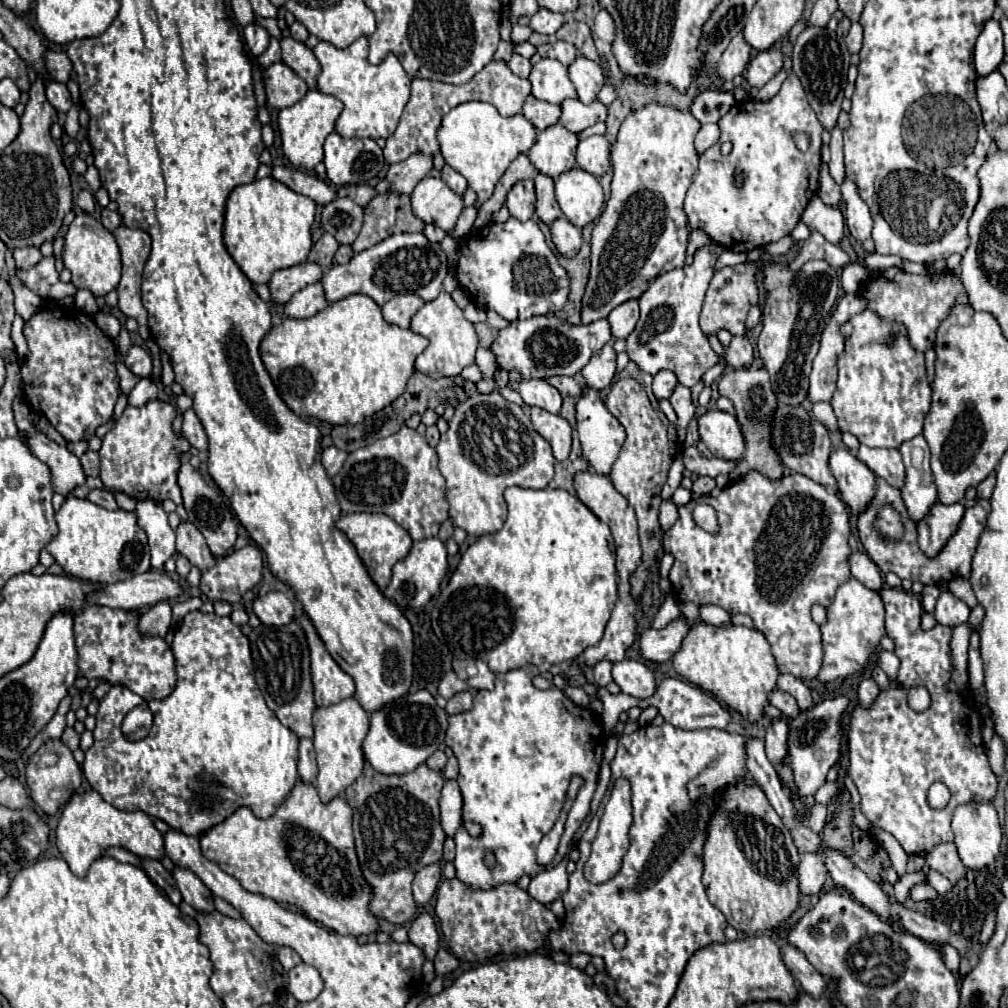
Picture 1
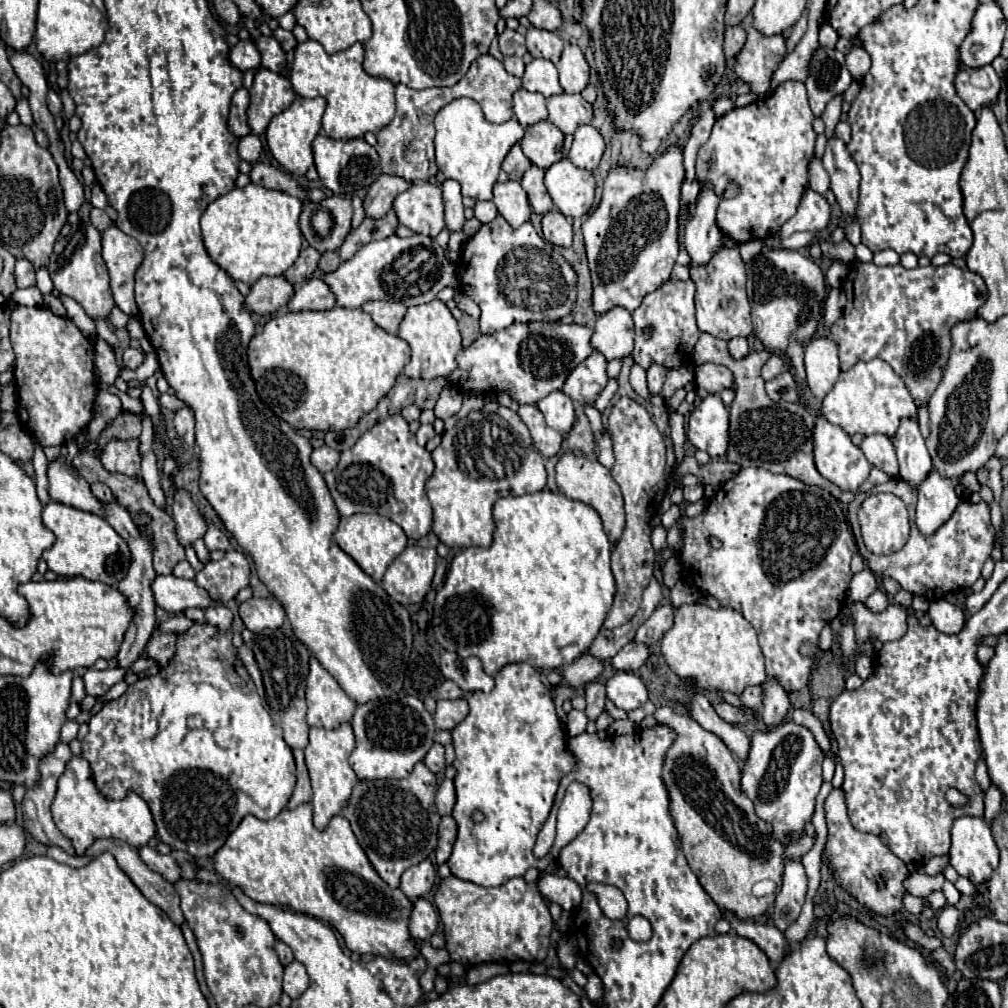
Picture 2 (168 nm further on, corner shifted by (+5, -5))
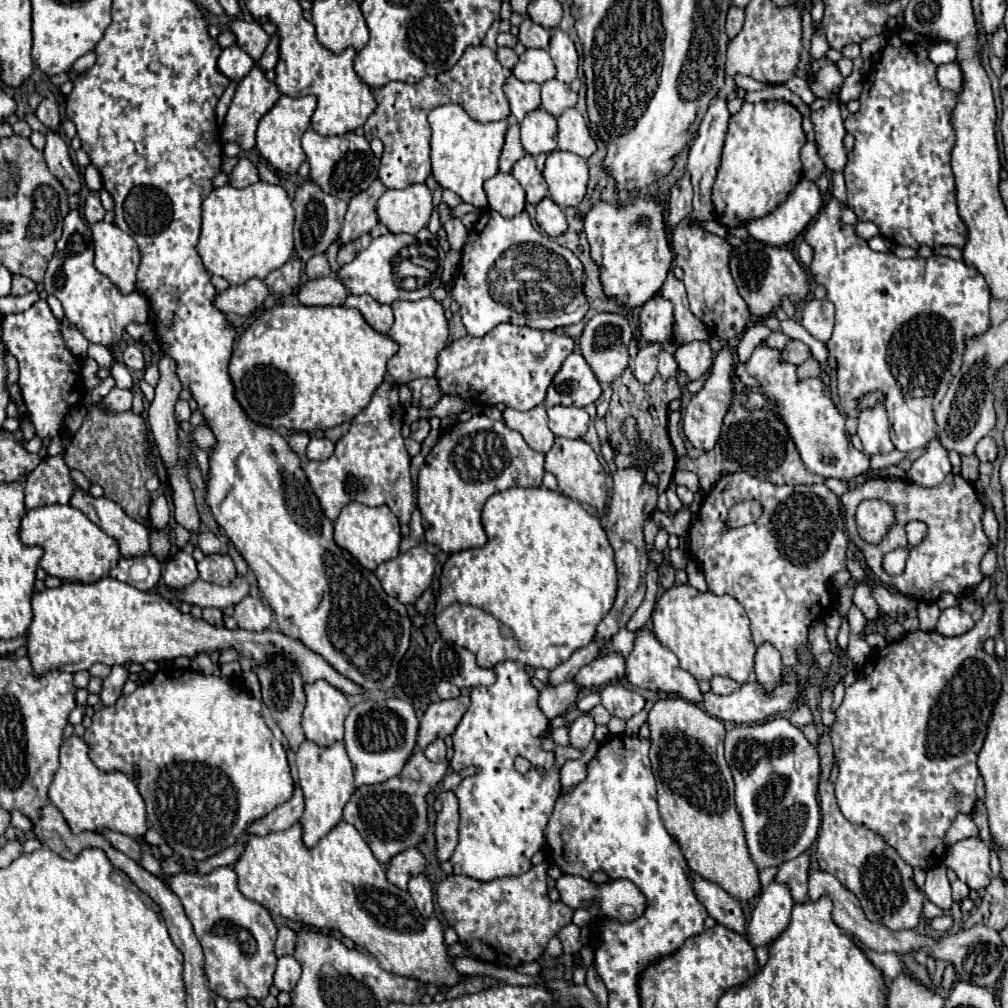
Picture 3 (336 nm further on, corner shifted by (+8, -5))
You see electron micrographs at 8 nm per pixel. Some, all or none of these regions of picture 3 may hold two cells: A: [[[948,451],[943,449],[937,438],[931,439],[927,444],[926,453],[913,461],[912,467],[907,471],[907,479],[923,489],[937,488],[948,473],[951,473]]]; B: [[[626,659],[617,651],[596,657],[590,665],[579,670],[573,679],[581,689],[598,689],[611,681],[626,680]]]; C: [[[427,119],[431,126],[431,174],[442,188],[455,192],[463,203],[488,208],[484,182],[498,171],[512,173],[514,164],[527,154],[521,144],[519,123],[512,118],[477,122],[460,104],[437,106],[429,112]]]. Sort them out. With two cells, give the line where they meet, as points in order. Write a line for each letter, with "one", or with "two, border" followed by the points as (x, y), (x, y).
A: one
B: one
C: two, border (512, 120), (505, 133), (504, 142), (498, 157), (499, 170)

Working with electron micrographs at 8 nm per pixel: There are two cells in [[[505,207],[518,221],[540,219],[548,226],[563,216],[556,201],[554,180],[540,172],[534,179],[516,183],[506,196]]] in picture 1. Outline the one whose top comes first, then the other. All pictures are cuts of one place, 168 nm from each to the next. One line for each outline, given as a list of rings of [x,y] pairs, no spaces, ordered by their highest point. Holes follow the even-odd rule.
[[[540,172],[533,180],[537,198],[535,205],[536,220],[540,219],[542,223],[550,226],[556,219],[563,216],[558,201],[556,201],[554,180]]]
[[[526,179],[516,183],[510,189],[508,196],[506,196],[505,207],[509,209],[512,217],[518,219],[518,221],[526,222],[536,219],[536,200],[534,180]]]

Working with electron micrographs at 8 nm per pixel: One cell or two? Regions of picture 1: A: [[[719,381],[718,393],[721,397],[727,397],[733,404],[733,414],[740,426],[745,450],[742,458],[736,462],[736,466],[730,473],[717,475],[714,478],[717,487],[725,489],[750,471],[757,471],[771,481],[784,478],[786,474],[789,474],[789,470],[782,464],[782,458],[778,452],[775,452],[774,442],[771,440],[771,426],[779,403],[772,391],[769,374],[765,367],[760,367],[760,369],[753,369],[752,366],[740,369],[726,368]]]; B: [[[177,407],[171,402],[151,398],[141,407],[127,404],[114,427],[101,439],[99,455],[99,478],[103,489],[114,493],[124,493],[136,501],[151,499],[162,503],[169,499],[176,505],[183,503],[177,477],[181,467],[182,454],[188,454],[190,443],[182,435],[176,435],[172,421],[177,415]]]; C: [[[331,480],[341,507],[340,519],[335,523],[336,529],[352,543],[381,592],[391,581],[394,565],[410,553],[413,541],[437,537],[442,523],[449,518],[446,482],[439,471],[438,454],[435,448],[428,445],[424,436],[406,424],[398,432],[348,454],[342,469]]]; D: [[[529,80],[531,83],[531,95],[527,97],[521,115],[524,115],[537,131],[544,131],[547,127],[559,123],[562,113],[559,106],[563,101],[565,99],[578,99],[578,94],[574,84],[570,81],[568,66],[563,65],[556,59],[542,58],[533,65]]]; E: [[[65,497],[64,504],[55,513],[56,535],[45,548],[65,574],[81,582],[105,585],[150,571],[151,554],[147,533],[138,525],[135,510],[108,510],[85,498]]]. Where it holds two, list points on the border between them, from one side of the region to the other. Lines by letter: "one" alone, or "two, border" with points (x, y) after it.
A: one
B: one
C: two, border (341, 514), (355, 511), (381, 512), (397, 522), (412, 541)
D: two, border (531, 94), (539, 100), (546, 100), (558, 106)
E: one

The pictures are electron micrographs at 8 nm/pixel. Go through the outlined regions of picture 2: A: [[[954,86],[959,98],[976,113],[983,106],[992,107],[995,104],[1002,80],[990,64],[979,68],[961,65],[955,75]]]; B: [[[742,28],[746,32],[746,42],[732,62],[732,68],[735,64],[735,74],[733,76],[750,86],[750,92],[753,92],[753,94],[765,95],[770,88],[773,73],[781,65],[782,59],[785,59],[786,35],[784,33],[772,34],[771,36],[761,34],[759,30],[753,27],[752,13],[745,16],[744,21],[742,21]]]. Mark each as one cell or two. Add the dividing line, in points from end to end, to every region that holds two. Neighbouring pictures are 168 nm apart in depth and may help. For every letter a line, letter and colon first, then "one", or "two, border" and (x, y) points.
A: one
B: one

